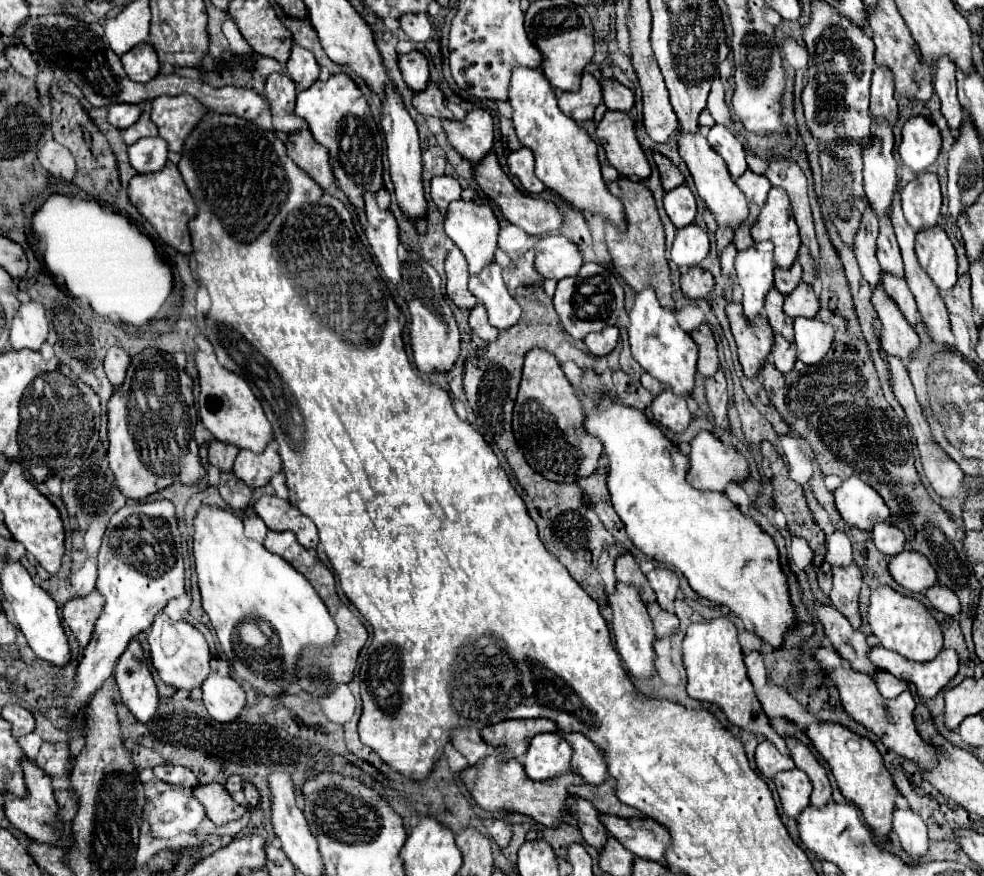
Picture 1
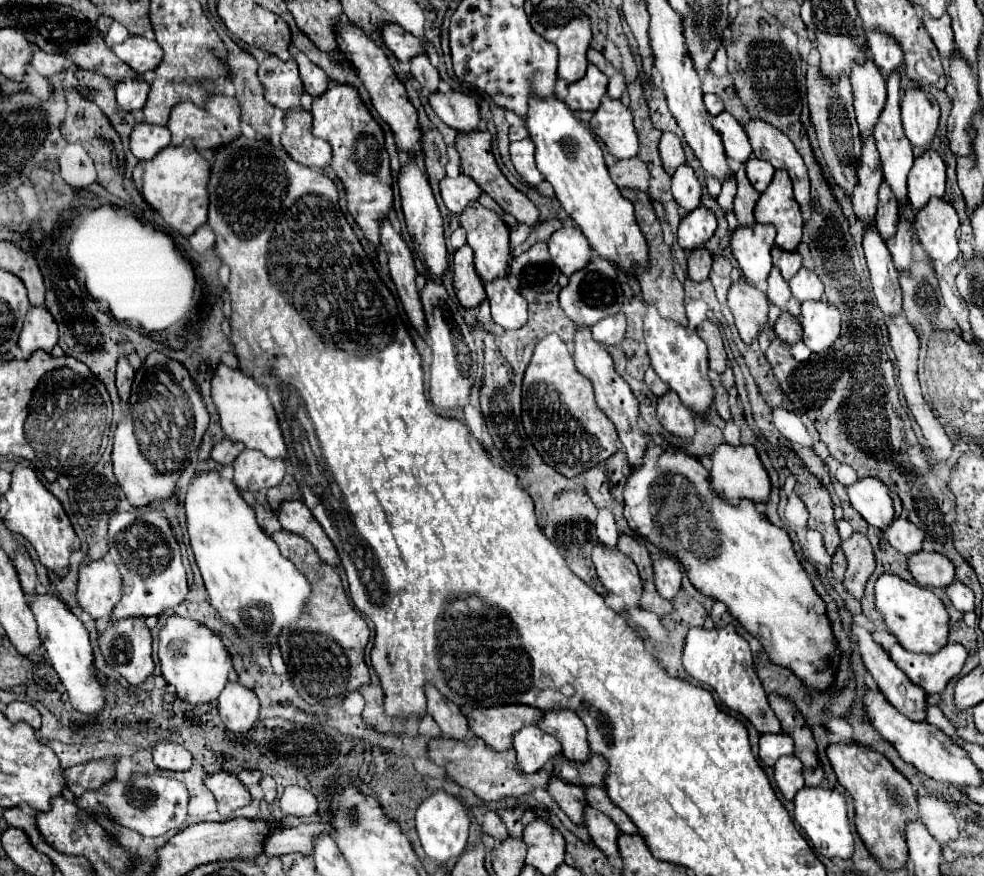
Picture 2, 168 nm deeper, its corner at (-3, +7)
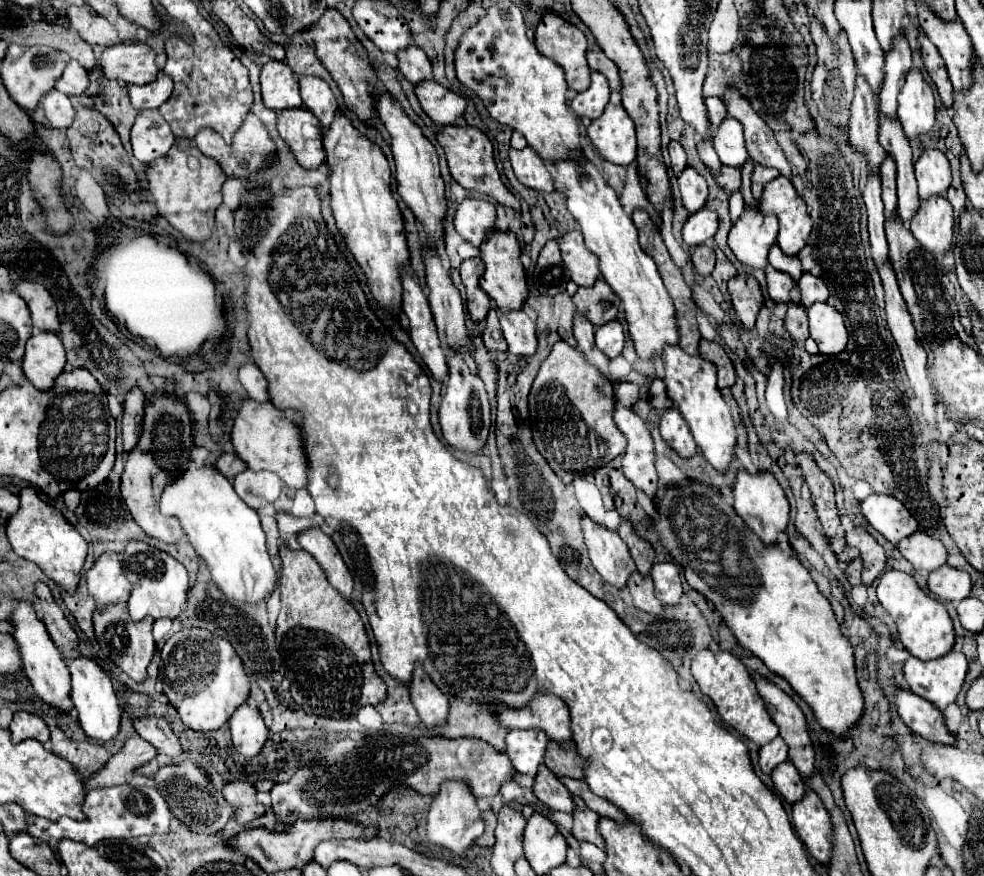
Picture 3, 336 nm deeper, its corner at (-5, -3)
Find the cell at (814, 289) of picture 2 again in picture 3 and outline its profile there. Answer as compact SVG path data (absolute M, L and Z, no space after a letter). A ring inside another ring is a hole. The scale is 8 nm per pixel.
M811 273L801 275L799 287L801 287L801 303L805 307L811 307L817 301L827 301L827 297L829 297L827 283L821 277L815 277Z

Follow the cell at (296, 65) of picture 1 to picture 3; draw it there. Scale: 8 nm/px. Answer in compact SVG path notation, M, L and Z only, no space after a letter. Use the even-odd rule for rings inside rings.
M311 75L299 77L299 85L305 107L319 119L321 127L327 131L327 127L331 127L337 113L337 101L329 85L323 79Z

